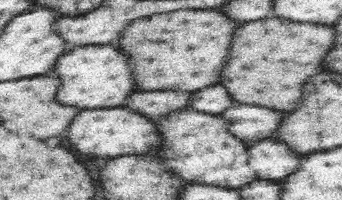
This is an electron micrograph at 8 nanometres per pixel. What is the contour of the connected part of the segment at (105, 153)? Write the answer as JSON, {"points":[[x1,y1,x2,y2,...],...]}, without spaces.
{"points":[[115,107,109,111,79,111,71,125,65,131,65,141,69,143,69,149,83,157,101,157,101,159,113,159,123,155,139,155,149,149,159,147,159,135,153,129,153,123,147,121,141,115,135,115,127,111,125,107]]}

